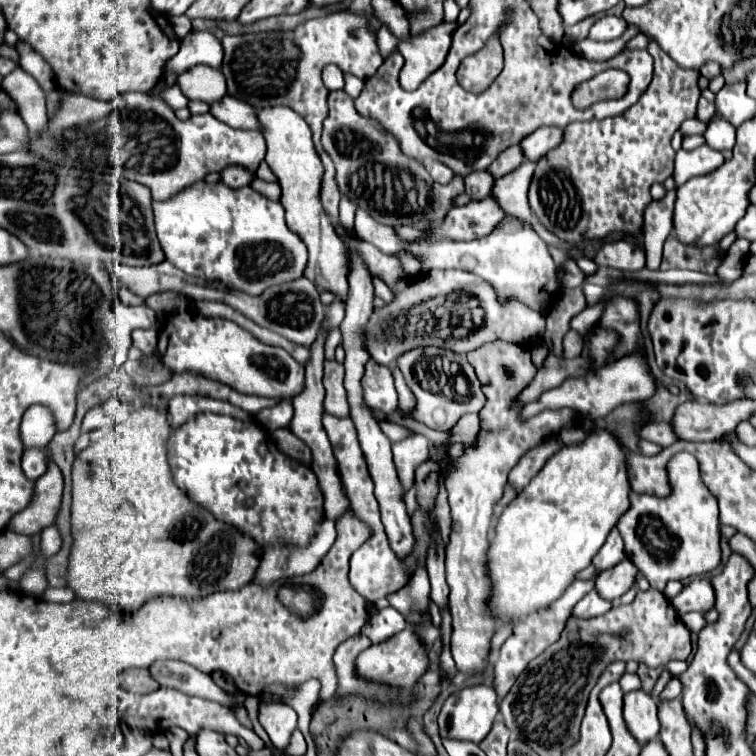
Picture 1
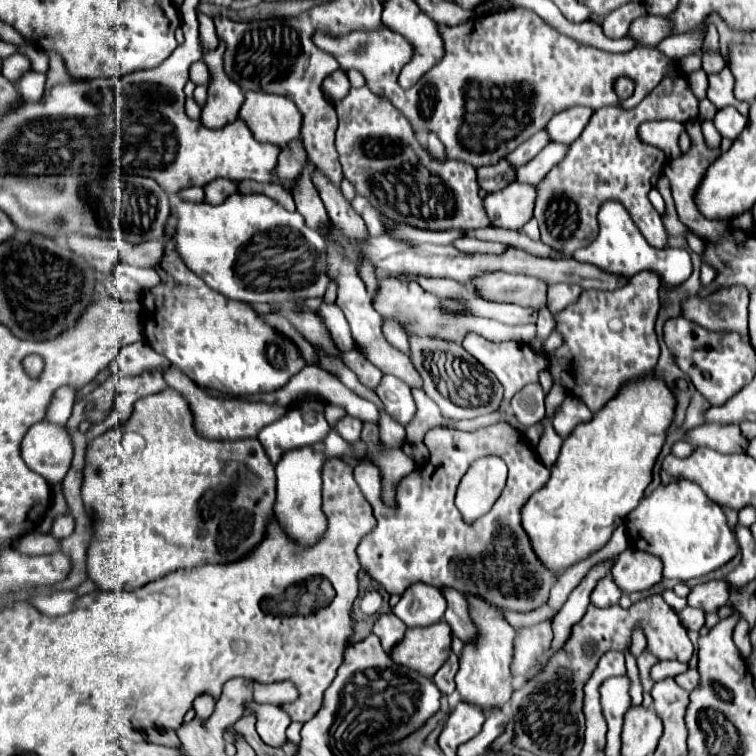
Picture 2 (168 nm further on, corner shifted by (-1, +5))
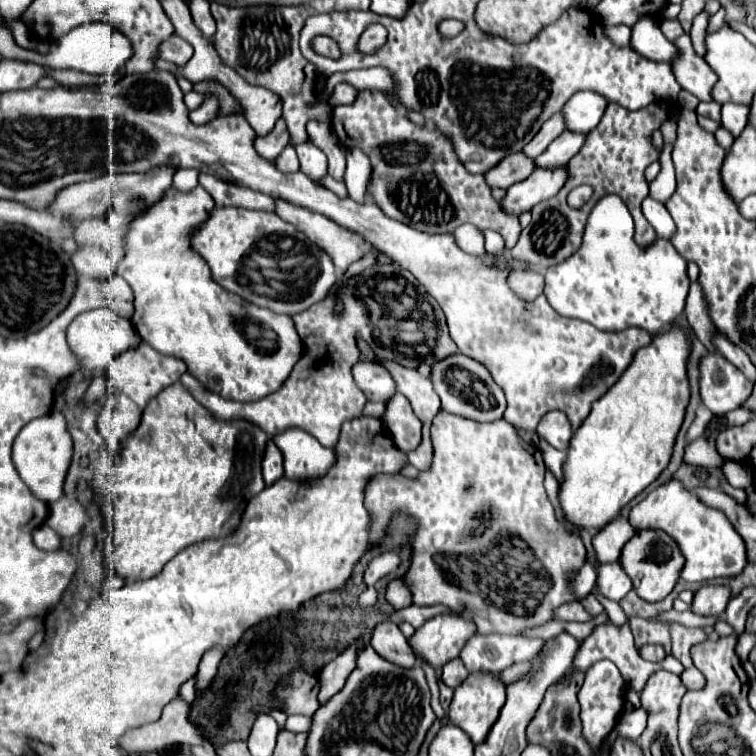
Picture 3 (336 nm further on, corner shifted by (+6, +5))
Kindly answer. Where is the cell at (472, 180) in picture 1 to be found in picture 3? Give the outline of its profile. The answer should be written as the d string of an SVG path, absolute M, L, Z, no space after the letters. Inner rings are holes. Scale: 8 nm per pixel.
M512 153L508 157L504 157L494 169L490 169L484 177L488 181L488 185L492 187L512 187L518 181L524 181L530 177L530 173L534 171L536 163L534 159L526 157L524 153Z

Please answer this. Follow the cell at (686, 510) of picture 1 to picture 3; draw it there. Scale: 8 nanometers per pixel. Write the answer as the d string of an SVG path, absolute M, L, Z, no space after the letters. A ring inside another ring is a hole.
M672 479L654 489L644 501L636 503L630 509L630 525L634 529L664 529L674 537L686 557L680 577L688 583L710 581L714 577L736 577L748 565L746 545L724 513L704 505L694 493L684 489L680 481Z

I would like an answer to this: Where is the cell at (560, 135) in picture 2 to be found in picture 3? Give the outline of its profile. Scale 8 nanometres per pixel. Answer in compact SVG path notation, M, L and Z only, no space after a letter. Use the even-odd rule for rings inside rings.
M576 93L576 97L570 97L562 109L566 127L576 133L590 133L600 123L606 105L608 101L596 97L596 93Z

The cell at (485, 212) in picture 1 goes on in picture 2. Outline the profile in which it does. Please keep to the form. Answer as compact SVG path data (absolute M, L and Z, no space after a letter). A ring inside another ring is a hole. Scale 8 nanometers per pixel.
M513 181L501 191L489 193L483 199L483 209L491 217L493 227L521 229L533 217L535 187Z

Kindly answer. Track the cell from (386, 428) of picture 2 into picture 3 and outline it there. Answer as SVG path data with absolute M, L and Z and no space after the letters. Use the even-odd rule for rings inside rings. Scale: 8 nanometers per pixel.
M358 363L354 369L354 379L358 387L366 393L368 401L386 401L396 393L396 383L392 375L376 363Z

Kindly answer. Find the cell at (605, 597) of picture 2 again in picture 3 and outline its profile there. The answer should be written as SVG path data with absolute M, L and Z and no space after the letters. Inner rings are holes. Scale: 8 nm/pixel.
M616 561L612 565L602 565L600 567L600 575L598 575L598 587L600 593L608 599L620 601L630 589L632 589L632 581L630 577L624 573L622 565Z

